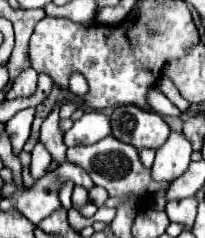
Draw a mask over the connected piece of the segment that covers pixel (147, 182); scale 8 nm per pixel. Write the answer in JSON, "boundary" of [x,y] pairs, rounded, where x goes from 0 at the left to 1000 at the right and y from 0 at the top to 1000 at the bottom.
{"boundary":[[[527,567],[517,584],[498,584],[459,609],[429,609],[429,618],[341,618],[332,643],[322,643],[322,676],[400,702],[449,744],[459,777],[507,786],[527,803],[527,819],[595,828],[595,819],[654,811],[654,819],[683,819],[683,828],[722,828],[722,819],[741,828],[761,803],[829,786],[820,769],[741,761],[732,710],[693,702],[683,668],[673,668],[673,634],[644,609],[615,609],[576,584],[556,584],[546,567]]]}

